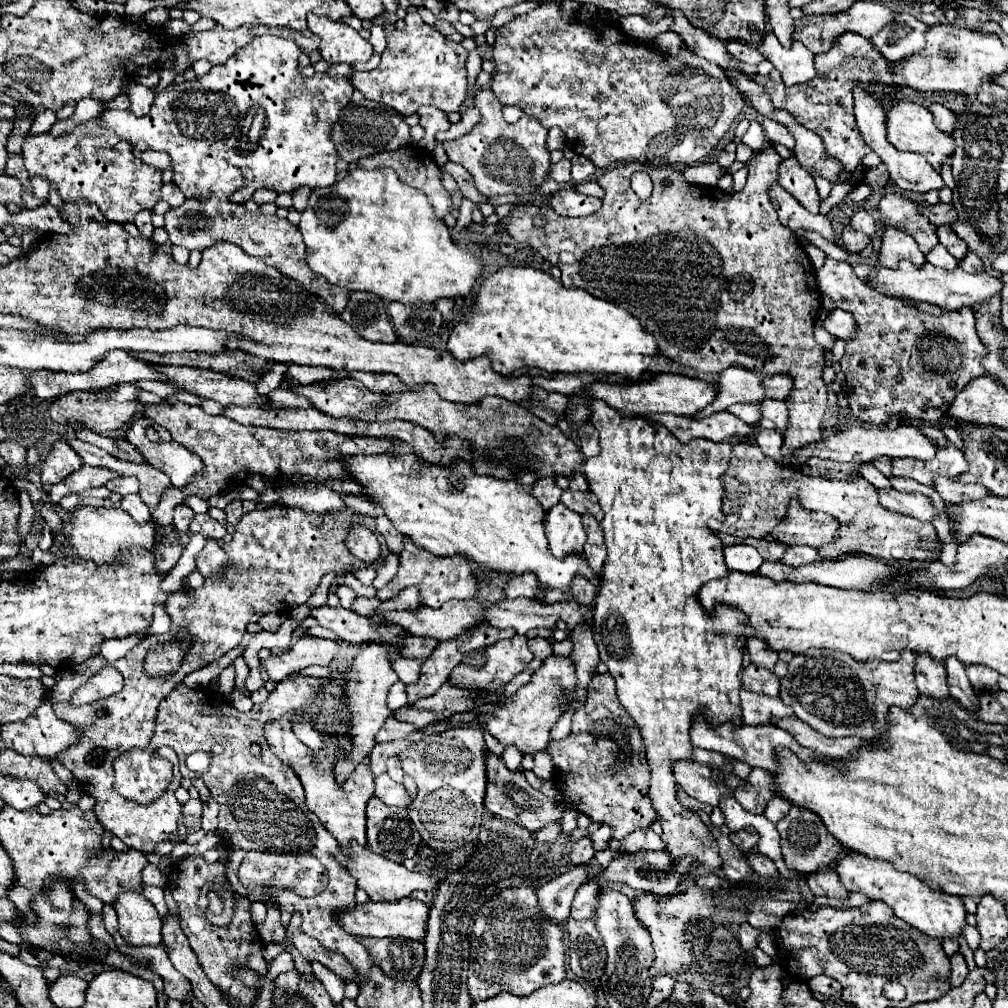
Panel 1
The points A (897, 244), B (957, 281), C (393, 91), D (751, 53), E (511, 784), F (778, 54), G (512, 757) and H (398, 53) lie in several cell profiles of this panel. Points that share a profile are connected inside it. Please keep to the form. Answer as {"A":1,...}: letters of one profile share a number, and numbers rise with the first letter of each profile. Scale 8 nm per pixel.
{"A":1,"B":2,"C":3,"D":4,"E":5,"F":6,"G":7,"H":3}

